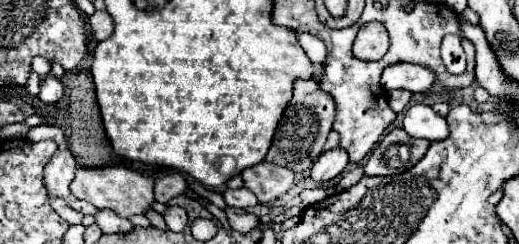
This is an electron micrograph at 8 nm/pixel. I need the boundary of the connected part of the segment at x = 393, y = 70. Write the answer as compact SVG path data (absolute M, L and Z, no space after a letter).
M390 64L382 72L380 84L384 90L394 90L394 88L406 88L410 92L426 92L430 90L434 82L432 70L416 64Z

